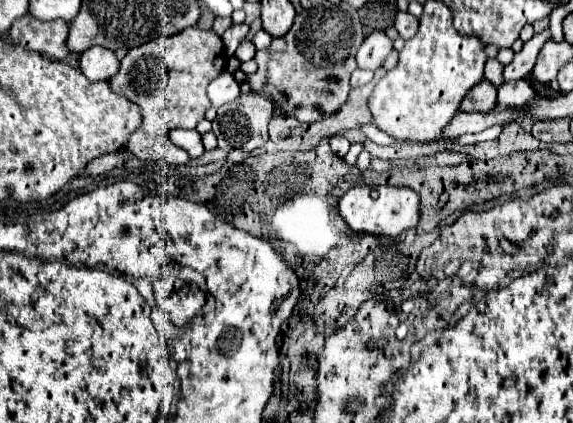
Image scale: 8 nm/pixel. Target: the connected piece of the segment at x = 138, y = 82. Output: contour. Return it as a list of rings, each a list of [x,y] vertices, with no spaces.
[[[187,28],[175,36],[161,36],[147,44],[131,48],[125,54],[125,58],[121,58],[121,68],[115,74],[115,78],[107,80],[115,94],[135,102],[141,110],[141,126],[139,130],[135,130],[135,134],[131,134],[125,150],[129,150],[133,156],[141,160],[167,160],[171,164],[185,164],[189,160],[189,154],[171,142],[169,132],[173,128],[195,128],[199,120],[205,118],[205,112],[211,106],[205,88],[213,78],[217,78],[223,72],[225,58],[227,56],[225,56],[223,40],[213,30],[205,32],[199,28]]]

